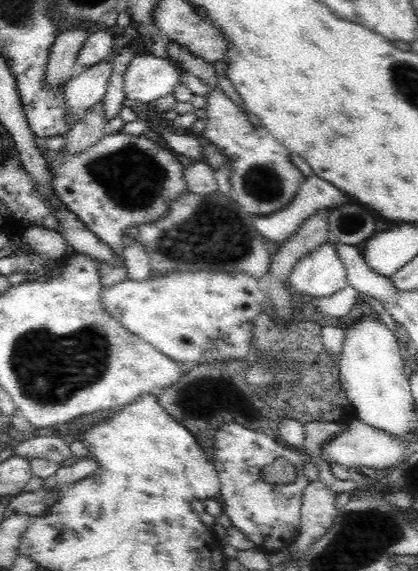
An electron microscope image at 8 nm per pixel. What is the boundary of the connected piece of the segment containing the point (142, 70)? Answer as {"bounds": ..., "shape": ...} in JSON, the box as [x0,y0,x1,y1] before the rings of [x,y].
{"bounds":[124,55,181,104],"shape":[[[136,55],[124,72],[125,97],[142,104],[173,94],[181,84],[180,68],[168,58]]]}

